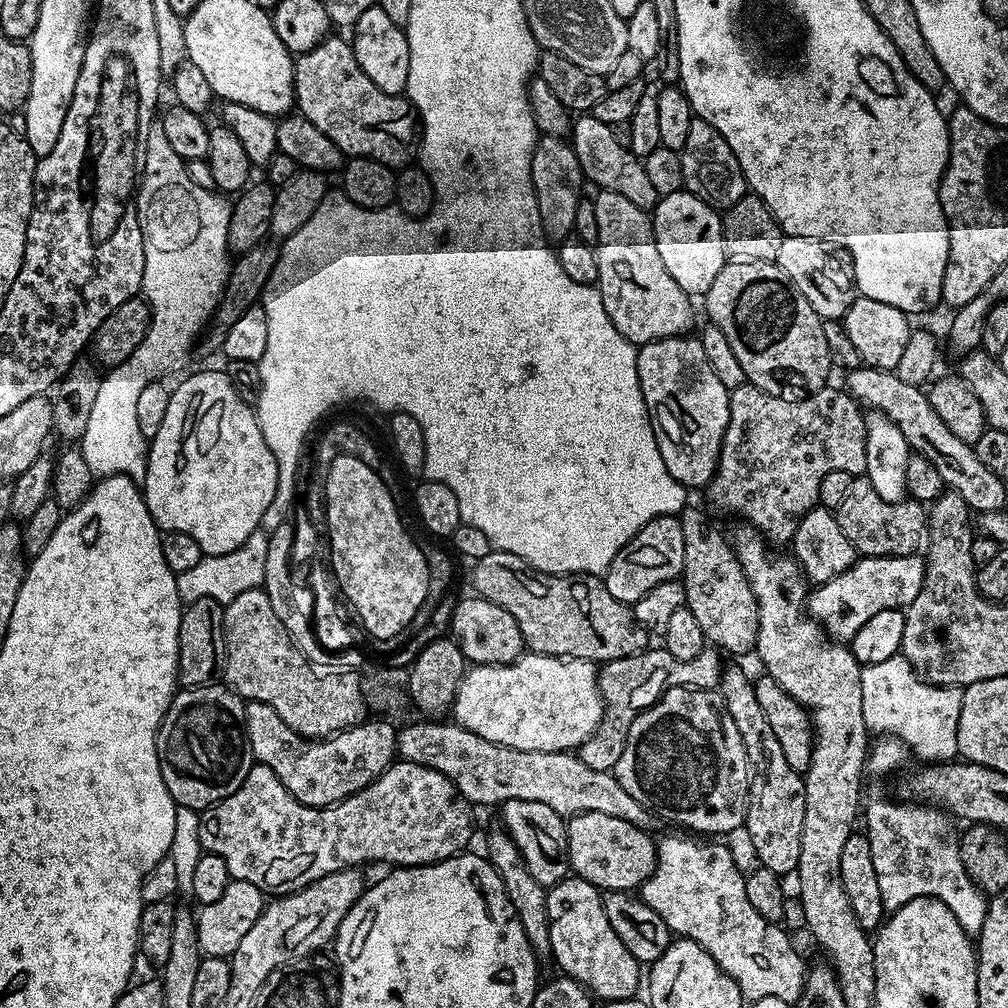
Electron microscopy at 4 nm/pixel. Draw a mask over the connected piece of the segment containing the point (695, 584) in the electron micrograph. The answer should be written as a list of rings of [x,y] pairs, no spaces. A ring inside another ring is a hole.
[[[685,507],[678,519],[682,526],[682,542],[684,543],[684,570],[682,583],[684,586],[684,602],[694,614],[696,621],[702,626],[702,634],[709,645],[715,646],[721,653],[733,652],[736,656],[751,653],[756,647],[758,638],[758,606],[754,598],[754,590],[750,590],[750,582],[738,562],[729,537],[723,536],[716,529],[716,524],[700,508]]]

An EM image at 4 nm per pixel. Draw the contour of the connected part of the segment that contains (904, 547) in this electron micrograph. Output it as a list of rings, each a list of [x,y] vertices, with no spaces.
[[[867,475],[854,476],[850,487],[846,489],[846,498],[842,498],[842,506],[834,510],[838,526],[842,526],[842,534],[856,547],[861,557],[865,556],[910,556],[921,547],[926,536],[926,508],[923,503],[911,498],[898,502],[886,502],[878,498],[872,489]]]

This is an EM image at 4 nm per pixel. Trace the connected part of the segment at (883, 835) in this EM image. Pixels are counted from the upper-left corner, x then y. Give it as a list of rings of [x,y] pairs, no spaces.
[[[867,801],[862,812],[863,823],[864,820],[868,823],[866,835],[870,854],[874,854],[874,874],[878,874],[878,890],[882,890],[885,909],[894,913],[914,898],[929,896],[945,904],[962,927],[979,930],[986,922],[989,897],[966,874],[966,866],[962,866],[960,845],[957,837],[952,837],[949,813],[919,802],[904,803]]]

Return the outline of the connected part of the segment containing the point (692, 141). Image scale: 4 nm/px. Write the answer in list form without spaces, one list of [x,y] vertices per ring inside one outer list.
[[[694,118],[690,122],[690,134],[686,138],[686,146],[680,152],[680,161],[684,188],[711,208],[727,210],[746,194],[742,166],[738,158],[734,158],[734,150],[726,146],[726,138],[722,138],[722,134],[718,134],[718,130],[714,130],[714,126],[706,121]]]

